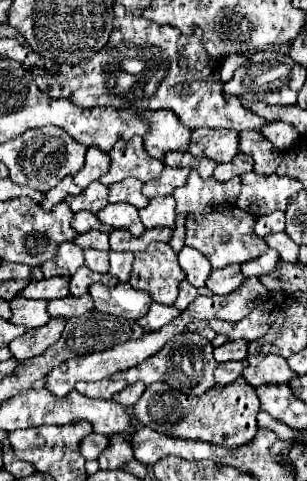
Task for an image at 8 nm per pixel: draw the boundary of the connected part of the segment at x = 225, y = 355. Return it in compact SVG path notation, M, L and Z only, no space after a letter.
M233 340L225 342L223 346L215 348L215 360L217 362L229 362L229 360L245 360L247 356L247 344L245 340Z

